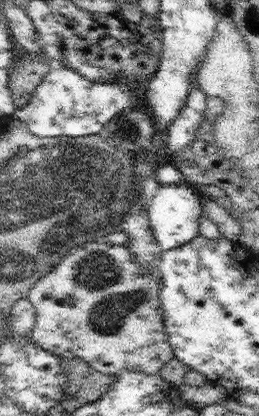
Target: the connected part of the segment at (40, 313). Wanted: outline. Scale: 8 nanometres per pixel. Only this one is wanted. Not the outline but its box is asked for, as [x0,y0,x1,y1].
[27,241,174,375]

